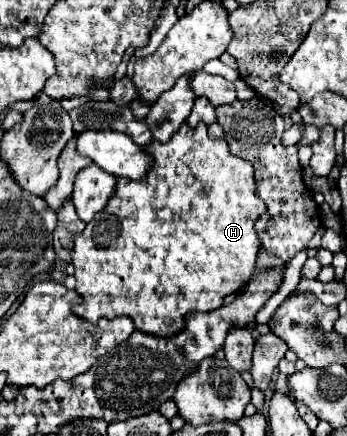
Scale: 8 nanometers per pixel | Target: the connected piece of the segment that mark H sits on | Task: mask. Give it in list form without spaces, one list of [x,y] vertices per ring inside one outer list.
[[[184,122],[180,126],[180,130],[174,132],[174,136],[166,144],[162,144],[158,140],[152,140],[144,148],[152,158],[152,166],[150,166],[148,174],[142,180],[118,180],[114,196],[108,200],[106,208],[100,210],[86,224],[84,232],[78,234],[76,240],[74,240],[72,264],[76,268],[76,272],[74,272],[74,276],[76,276],[76,292],[82,296],[82,306],[74,308],[74,312],[78,316],[82,316],[84,320],[90,320],[92,324],[98,324],[100,318],[112,320],[116,316],[130,316],[134,320],[134,324],[136,324],[136,330],[140,330],[140,332],[154,334],[154,336],[174,336],[184,326],[184,316],[186,314],[220,308],[224,296],[238,292],[238,288],[246,280],[252,278],[254,264],[256,264],[256,254],[258,254],[258,248],[260,248],[260,240],[258,240],[258,236],[254,232],[254,222],[264,212],[264,202],[256,196],[252,164],[248,160],[232,156],[230,150],[228,150],[226,140],[210,138],[206,124],[198,124],[196,128],[190,128],[188,122]]]

